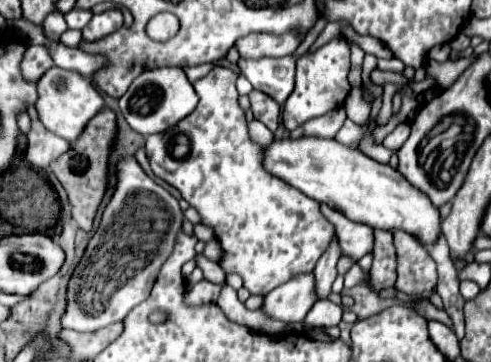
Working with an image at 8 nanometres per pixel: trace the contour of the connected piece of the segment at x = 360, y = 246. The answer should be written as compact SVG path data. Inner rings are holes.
M321 205L321 211L337 227L337 237L343 255L351 255L355 261L359 261L365 253L373 251L373 229L369 225L349 221L345 215L327 205Z

